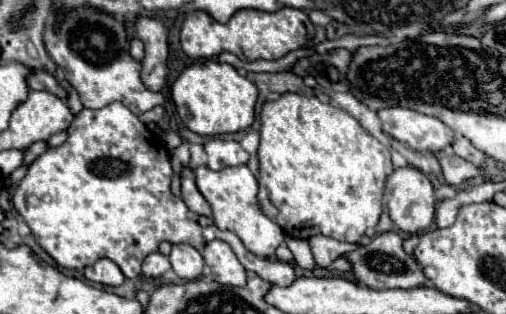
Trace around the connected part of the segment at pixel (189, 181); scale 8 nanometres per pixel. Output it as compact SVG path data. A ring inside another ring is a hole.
M183 167L181 169L181 199L185 201L185 205L197 213L197 215L211 215L211 207L209 203L205 201L205 197L201 195L201 191L197 189L197 183L195 183L195 171L193 167Z

